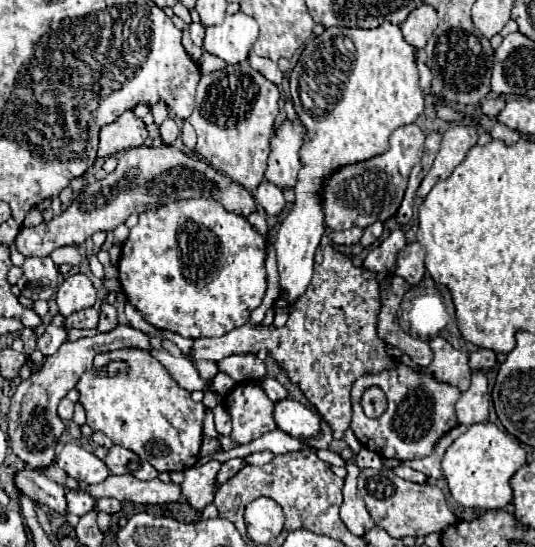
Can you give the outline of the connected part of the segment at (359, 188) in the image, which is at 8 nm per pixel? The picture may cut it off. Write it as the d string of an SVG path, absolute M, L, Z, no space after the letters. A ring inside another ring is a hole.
M406 124L392 132L388 152L374 156L366 162L358 162L354 166L346 166L338 170L334 178L326 180L326 190L322 190L322 198L324 198L322 206L326 206L326 226L332 230L348 230L352 226L366 228L376 220L386 222L388 218L394 218L394 216L400 224L406 224L412 218L414 194L438 154L440 140L442 140L440 132L430 132L424 142L424 132L416 124ZM422 148L424 148L424 156L422 156Z

